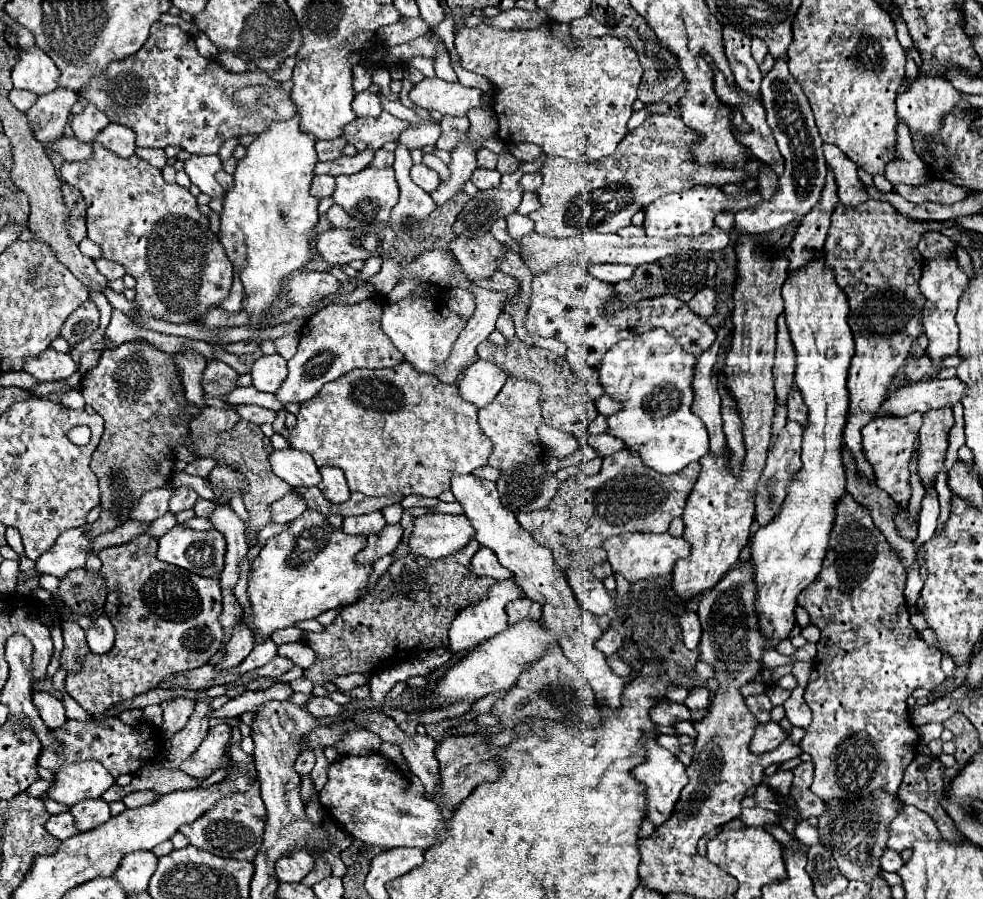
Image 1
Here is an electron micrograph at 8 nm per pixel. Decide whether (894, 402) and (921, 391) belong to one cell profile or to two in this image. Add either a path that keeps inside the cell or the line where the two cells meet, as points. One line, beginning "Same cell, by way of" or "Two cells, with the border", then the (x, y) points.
Same cell, by way of (908, 400)

